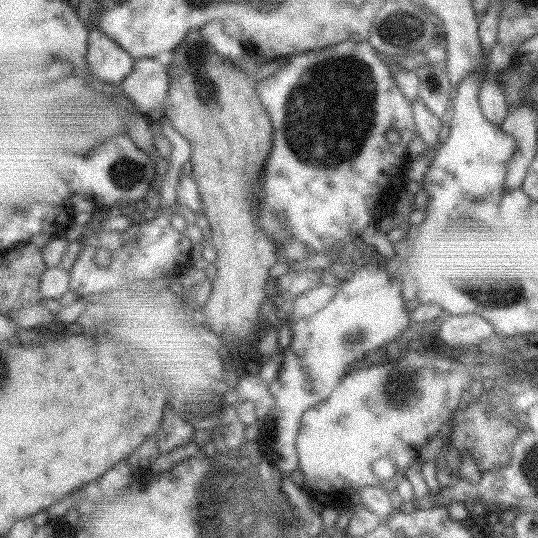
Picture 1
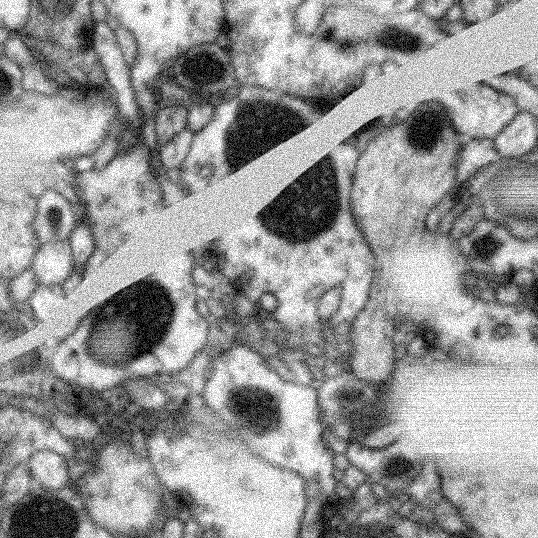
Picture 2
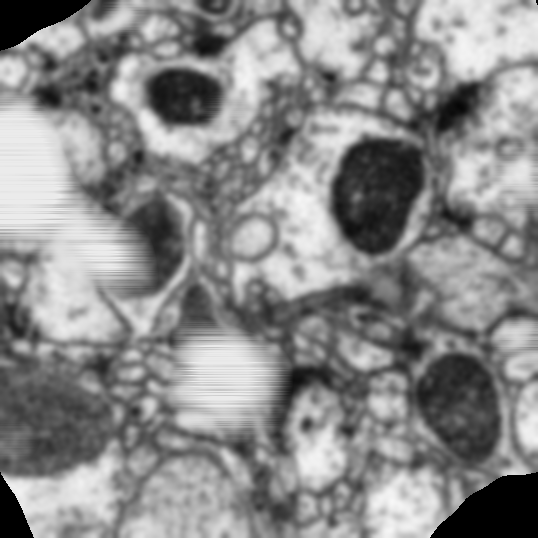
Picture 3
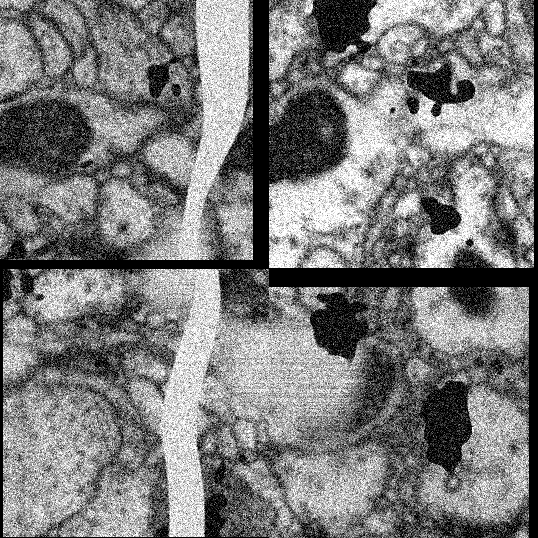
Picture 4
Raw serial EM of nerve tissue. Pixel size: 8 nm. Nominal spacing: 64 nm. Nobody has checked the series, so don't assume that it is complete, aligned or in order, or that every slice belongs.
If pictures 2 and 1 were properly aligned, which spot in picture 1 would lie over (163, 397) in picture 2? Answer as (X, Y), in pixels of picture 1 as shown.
(443, 334)

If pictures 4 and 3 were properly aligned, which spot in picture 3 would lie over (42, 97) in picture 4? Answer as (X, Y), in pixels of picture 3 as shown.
(498, 389)

